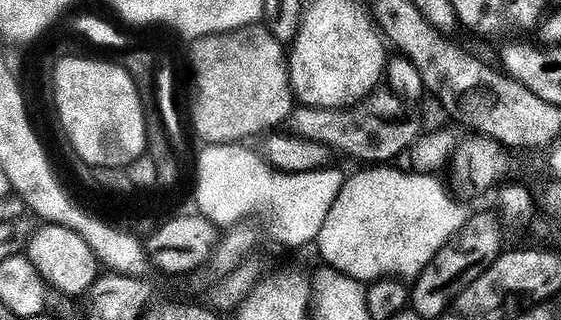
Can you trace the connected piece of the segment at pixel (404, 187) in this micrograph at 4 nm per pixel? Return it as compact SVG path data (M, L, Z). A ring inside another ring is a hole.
M368 167L365 173L349 176L334 207L330 207L330 215L326 215L326 223L322 223L318 238L323 264L361 283L377 283L385 279L399 279L404 283L415 281L440 248L459 233L466 220L466 213L454 207L434 178L416 171L403 173L400 169L390 168L394 167Z

